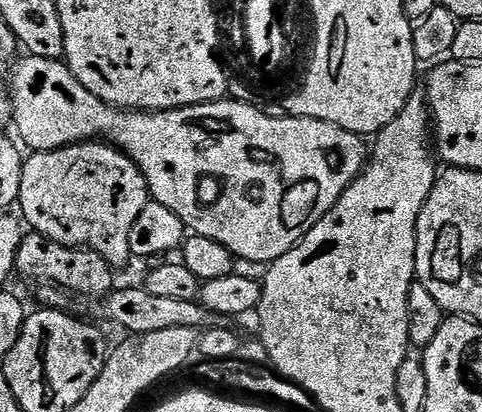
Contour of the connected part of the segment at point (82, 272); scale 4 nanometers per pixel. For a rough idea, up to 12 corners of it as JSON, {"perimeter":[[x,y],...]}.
{"perimeter":[[29,232],[16,273],[104,295],[113,266],[93,249]]}

